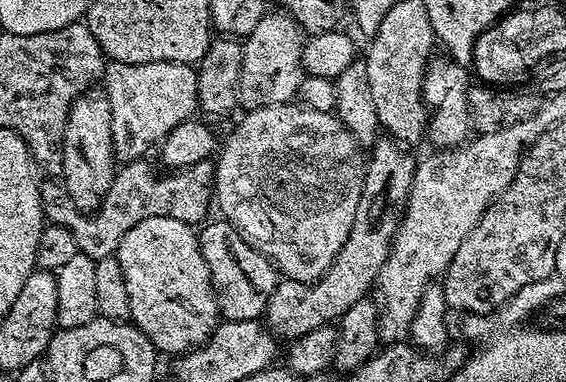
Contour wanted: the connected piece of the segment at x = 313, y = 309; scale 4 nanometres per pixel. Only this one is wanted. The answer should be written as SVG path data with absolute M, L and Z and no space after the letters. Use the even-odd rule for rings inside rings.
M389 137L376 138L369 151L365 160L364 189L360 193L360 205L356 205L356 221L352 221L352 233L348 233L348 241L344 241L344 249L340 249L336 261L332 261L330 268L314 283L283 278L268 297L264 323L269 334L279 340L293 341L304 337L304 333L312 333L312 329L333 324L356 301L365 298L369 287L371 290L377 282L378 273L390 252L390 243L406 211L416 159L397 139Z

